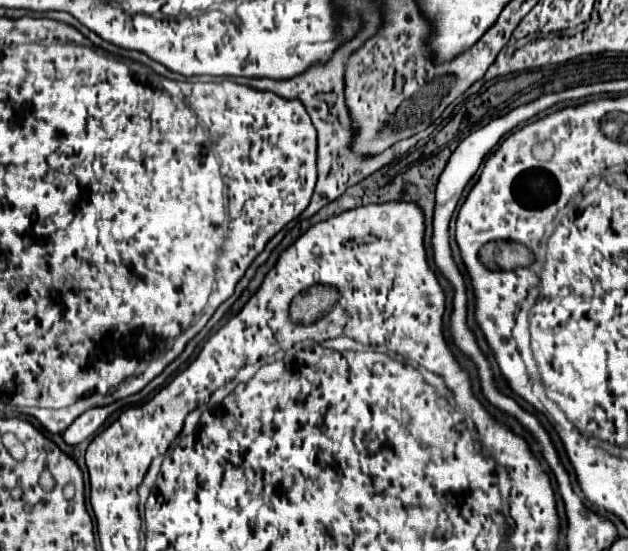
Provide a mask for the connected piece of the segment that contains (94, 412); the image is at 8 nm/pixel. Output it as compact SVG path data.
M112 403L112 405L106 405L106 407L94 407L94 409L88 409L86 413L82 413L78 417L78 421L74 421L66 431L64 431L64 441L68 445L78 445L80 441L92 437L100 427L102 423L108 419L108 415L112 415L122 403Z

